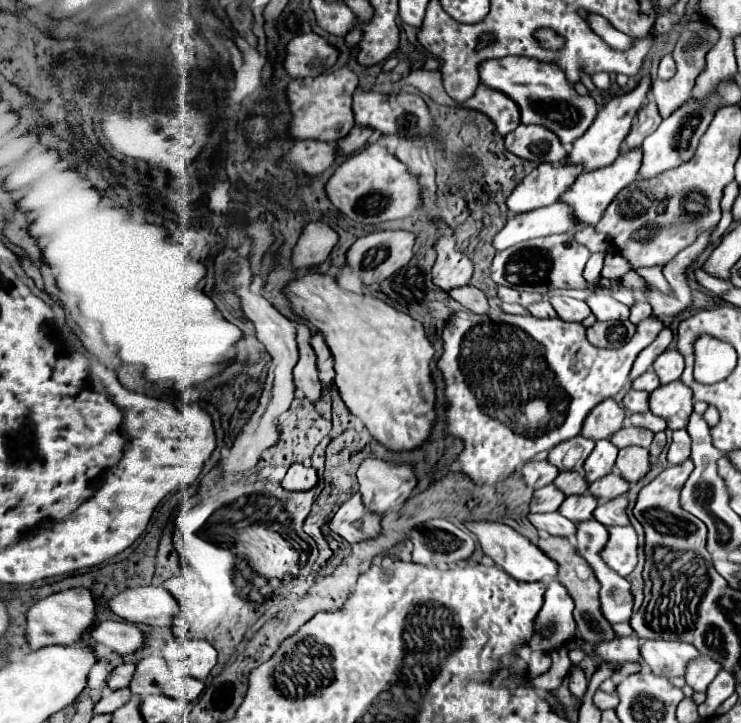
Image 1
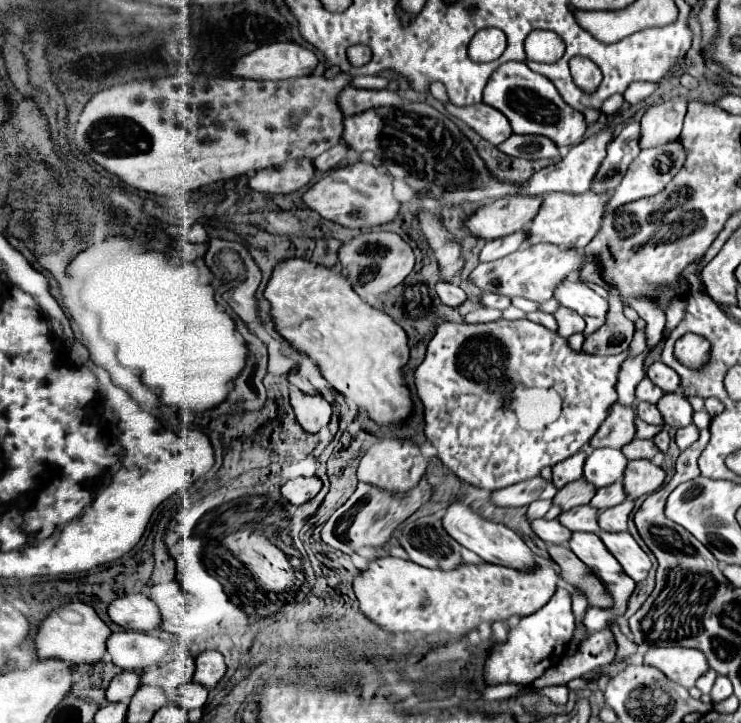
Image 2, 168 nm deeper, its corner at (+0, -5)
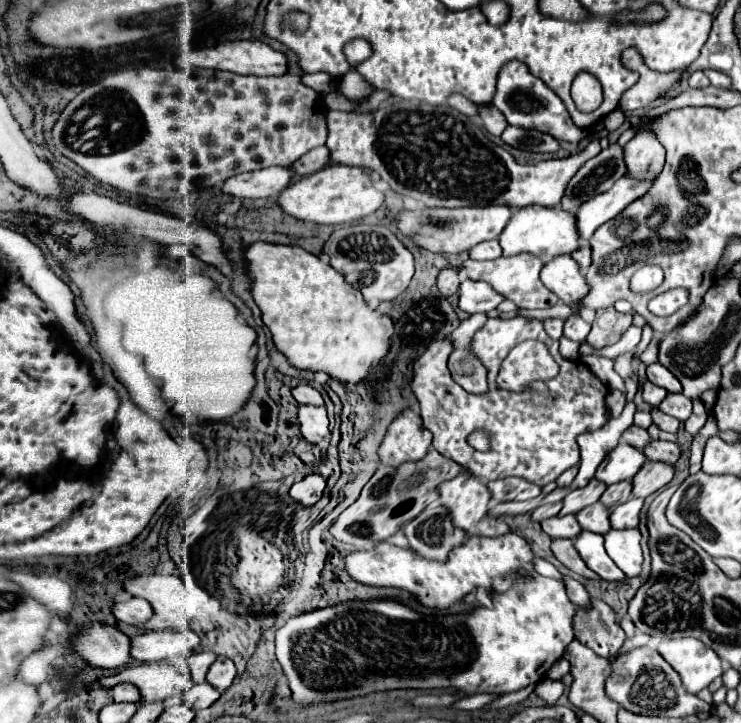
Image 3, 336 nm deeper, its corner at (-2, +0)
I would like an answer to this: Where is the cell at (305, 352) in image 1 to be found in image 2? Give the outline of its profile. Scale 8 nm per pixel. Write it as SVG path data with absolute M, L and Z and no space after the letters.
M290 388L290 404L294 408L298 424L308 434L318 434L330 422L330 404L322 396L308 396L296 388Z

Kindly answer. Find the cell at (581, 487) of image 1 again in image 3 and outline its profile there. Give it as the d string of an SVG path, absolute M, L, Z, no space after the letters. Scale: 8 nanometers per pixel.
M592 479L586 487L582 489L574 489L570 491L564 501L562 501L562 509L560 509L560 515L570 515L570 513L578 513L582 507L588 507L592 503L596 503L600 499L600 495L604 493L606 485L602 481L596 481Z

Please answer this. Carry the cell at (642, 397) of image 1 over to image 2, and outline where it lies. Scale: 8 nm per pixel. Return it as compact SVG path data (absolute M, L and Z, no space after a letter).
M638 402L636 412L638 412L638 416L640 416L644 422L648 422L648 424L656 424L656 426L664 426L664 418L662 418L662 414L658 412L658 408L656 408L654 404Z

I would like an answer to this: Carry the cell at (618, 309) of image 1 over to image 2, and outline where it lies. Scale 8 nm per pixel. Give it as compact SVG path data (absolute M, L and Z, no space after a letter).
M562 280L556 286L554 296L560 306L570 308L584 318L586 322L584 338L590 336L594 330L598 330L598 326L602 326L602 322L606 320L608 302L602 296L598 296L590 286L586 286L582 280Z

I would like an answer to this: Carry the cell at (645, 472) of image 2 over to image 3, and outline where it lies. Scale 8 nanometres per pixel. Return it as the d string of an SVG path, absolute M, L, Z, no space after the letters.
M646 461L632 479L632 497L646 499L648 495L656 493L658 489L666 487L674 477L674 467L660 461Z

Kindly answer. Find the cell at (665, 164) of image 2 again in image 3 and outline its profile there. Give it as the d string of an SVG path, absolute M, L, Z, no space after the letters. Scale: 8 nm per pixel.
M624 175L620 181L616 181L616 185L600 195L596 195L594 199L586 201L580 211L576 213L578 219L578 233L584 241L588 241L592 237L592 233L606 221L614 219L628 203L636 201L638 197L642 197L644 193L648 193L648 189L652 187L652 181L636 181L634 177Z

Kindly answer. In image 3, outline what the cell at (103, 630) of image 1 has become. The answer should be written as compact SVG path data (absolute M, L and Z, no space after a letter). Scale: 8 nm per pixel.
M184 629L184 635L178 631L150 631L130 639L130 655L142 663L158 663L174 655L192 655L200 645L200 639L194 631Z

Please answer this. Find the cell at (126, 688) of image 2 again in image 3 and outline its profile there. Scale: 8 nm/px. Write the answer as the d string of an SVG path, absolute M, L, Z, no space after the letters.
M118 683L116 687L112 687L112 699L122 703L122 701L130 701L130 703L138 703L140 701L140 693L132 683Z

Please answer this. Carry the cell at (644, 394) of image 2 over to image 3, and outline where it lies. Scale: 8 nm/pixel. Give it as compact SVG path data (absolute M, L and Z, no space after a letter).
M644 381L642 383L642 395L644 395L646 403L650 403L652 407L658 407L660 401L668 395L668 391L662 389L662 387L658 387L658 385L654 385L652 381Z

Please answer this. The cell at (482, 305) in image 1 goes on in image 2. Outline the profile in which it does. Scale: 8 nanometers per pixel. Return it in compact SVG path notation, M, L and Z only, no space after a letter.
M438 282L436 284L436 292L438 292L440 300L446 306L452 306L452 308L458 308L466 300L464 290L458 284L454 284L454 282Z

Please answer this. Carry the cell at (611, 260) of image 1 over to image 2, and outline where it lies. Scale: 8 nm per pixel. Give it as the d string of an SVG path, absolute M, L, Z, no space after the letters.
M612 288L608 300L606 322L584 340L584 352L596 356L620 354L628 348L634 336L634 324L624 316L624 304L620 302L620 292Z

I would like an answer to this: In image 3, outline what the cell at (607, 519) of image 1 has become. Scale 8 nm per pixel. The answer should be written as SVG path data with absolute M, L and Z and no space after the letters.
M628 499L624 505L616 505L610 511L610 525L614 529L628 529L628 527L638 527L638 513L642 507L644 499Z

